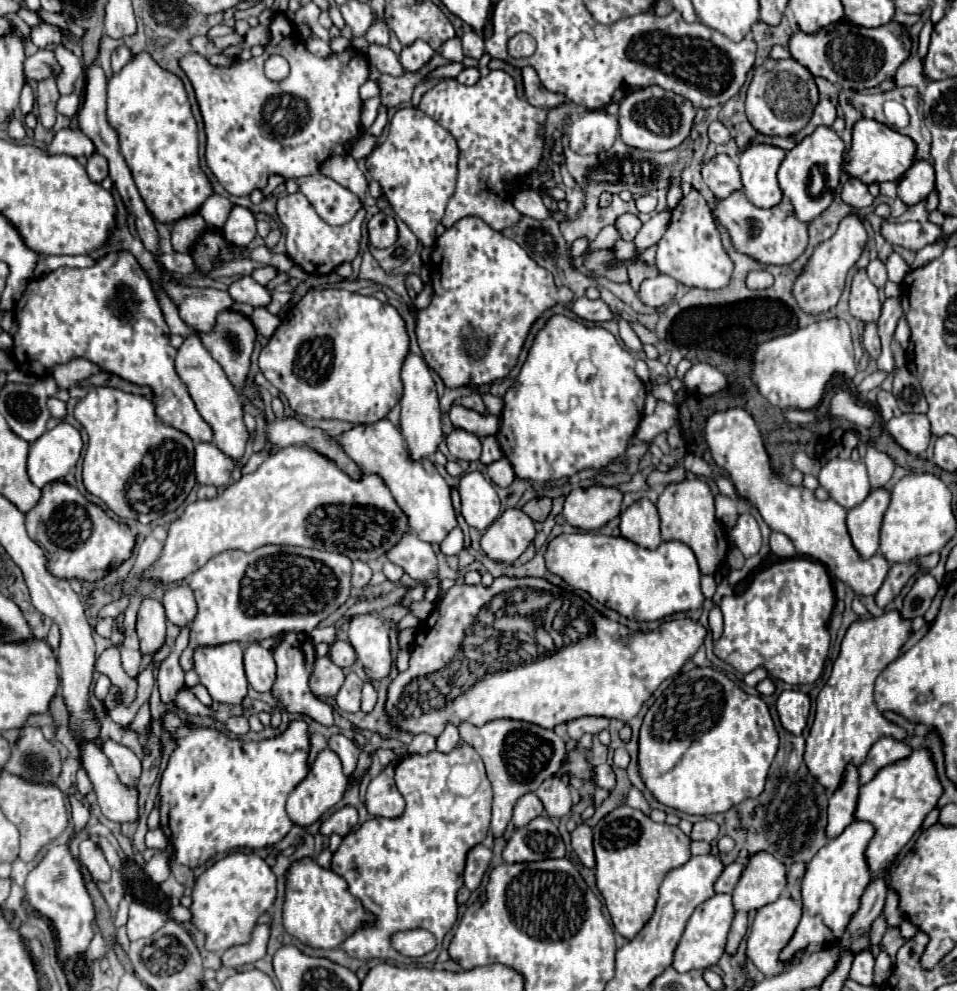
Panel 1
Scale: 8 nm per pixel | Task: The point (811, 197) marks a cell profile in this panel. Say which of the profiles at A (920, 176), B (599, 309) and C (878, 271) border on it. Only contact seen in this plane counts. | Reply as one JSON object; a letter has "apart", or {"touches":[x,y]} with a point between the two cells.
{"A":"apart","B":"apart","C":"apart"}

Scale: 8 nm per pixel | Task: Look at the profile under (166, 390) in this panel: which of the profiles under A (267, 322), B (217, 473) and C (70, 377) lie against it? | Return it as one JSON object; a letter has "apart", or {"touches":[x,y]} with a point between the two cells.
{"A":"apart","B":{"touches":[203,441]},"C":{"touches":[73,359]}}

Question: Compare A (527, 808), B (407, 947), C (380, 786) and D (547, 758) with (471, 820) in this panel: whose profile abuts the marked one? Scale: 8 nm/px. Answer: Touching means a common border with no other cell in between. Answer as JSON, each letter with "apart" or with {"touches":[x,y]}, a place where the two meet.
{"A":"apart","B":{"touches":[410,930]},"C":{"touches":[402,797]},"D":{"touches":[486,777]}}

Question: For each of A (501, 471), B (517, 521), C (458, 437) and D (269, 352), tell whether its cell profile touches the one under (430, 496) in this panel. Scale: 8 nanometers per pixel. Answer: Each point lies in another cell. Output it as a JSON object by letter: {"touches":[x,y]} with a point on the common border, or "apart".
{"A":"apart","B":"apart","C":"apart","D":{"touches":[369,423]}}

